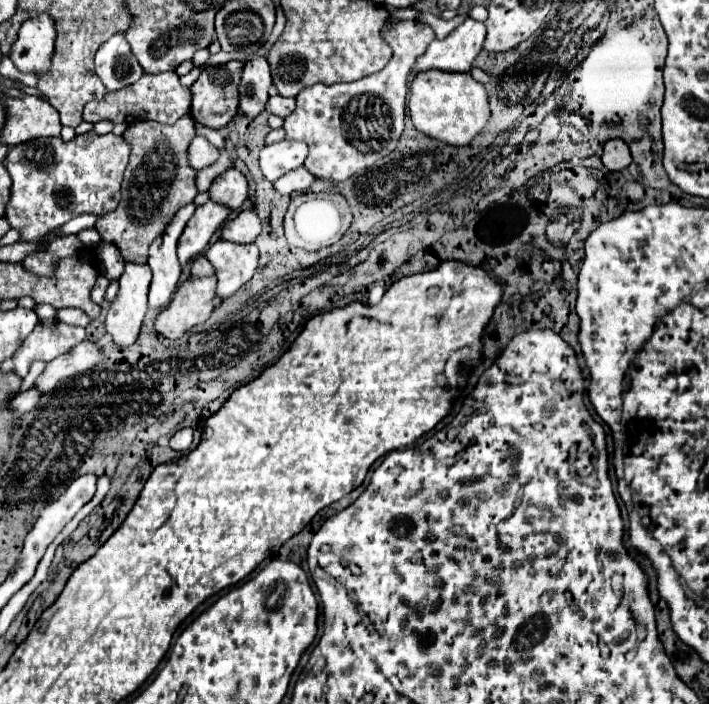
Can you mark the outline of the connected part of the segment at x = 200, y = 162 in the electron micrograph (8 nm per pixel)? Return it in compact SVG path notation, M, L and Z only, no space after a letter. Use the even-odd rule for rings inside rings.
M196 136L188 146L188 162L194 170L202 170L202 168L214 164L218 160L218 156L220 156L218 148L214 148L206 138Z

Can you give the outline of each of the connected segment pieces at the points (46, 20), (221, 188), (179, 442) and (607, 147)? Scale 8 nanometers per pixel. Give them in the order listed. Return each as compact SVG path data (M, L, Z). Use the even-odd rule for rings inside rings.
M40 14L22 22L18 38L12 42L8 58L20 72L46 74L52 68L56 26L50 14Z
M230 168L212 182L208 192L212 202L226 206L228 210L238 210L248 196L248 182L242 172L238 172L236 168Z
M182 428L170 438L170 448L178 452L186 452L192 444L192 428Z
M612 138L604 144L602 148L602 164L612 170L618 172L622 168L626 168L630 164L630 150L626 146L626 142L622 142L620 138Z

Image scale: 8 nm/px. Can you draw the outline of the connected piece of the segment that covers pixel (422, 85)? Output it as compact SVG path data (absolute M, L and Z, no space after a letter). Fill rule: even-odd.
M442 70L418 72L410 84L408 110L418 132L452 146L470 144L490 118L488 94L482 82L476 82L468 72L454 74Z

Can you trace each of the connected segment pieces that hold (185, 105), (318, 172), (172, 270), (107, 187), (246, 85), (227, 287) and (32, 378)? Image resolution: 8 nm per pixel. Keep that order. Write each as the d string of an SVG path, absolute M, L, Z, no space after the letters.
M176 72L162 74L144 74L134 86L126 86L116 92L106 92L102 100L92 100L84 106L84 120L100 122L104 118L120 124L120 122L140 122L154 120L160 124L174 124L178 118L190 113L190 90L178 82Z
M418 20L386 22L380 36L394 50L390 62L382 72L364 76L356 82L340 84L312 84L296 96L296 108L284 118L288 140L302 140L310 152L304 160L306 170L318 180L344 182L358 170L370 168L378 158L390 154L404 130L406 108L406 80L414 60L426 52L428 44L436 38L434 30Z
M186 204L182 210L178 210L176 216L166 226L166 230L150 246L148 266L152 268L154 276L148 292L148 308L162 308L172 300L172 294L180 278L176 242L192 214L194 214L194 204Z
M94 130L80 134L80 136L72 138L70 142L64 142L58 136L56 138L50 136L50 138L34 138L30 142L10 146L8 156L4 160L4 166L12 178L10 200L6 204L6 220L8 220L10 228L20 232L22 242L36 242L36 240L42 239L46 241L46 244L42 244L42 248L28 254L20 262L28 272L38 274L38 276L54 276L60 260L76 256L82 252L84 244L80 242L76 234L66 236L56 235L54 232L78 214L112 212L120 202L120 184L122 184L124 170L128 166L128 158L130 158L130 146L124 140L124 136L116 136L112 132L102 136L102 134L96 134Z
M254 58L244 64L242 80L240 80L240 110L254 118L260 110L264 110L268 100L268 90L272 86L270 66L266 58Z
M220 238L206 250L206 258L216 270L216 296L228 298L254 276L258 266L258 246L236 244Z
M34 362L32 366L30 366L30 372L28 372L28 376L24 378L24 382L22 382L22 388L20 388L20 392L22 390L28 390L30 386L34 386L34 382L36 382L36 378L44 372L44 368L46 368L46 364L44 362Z

